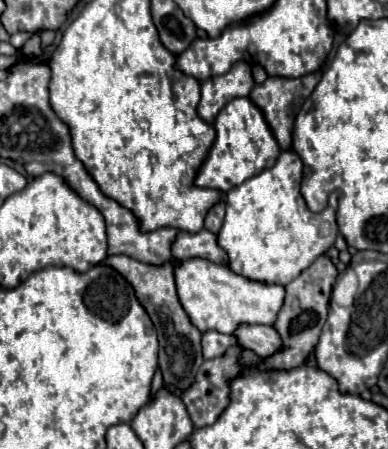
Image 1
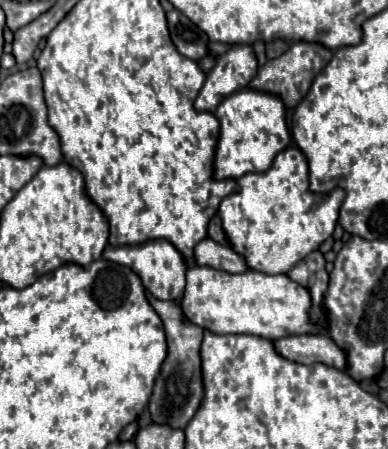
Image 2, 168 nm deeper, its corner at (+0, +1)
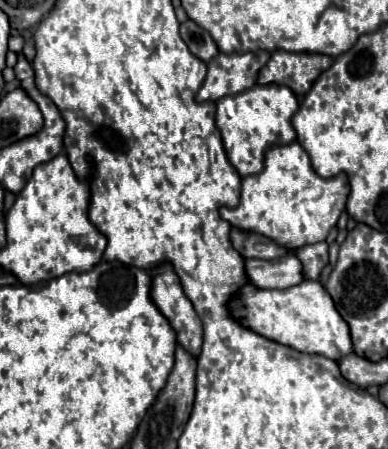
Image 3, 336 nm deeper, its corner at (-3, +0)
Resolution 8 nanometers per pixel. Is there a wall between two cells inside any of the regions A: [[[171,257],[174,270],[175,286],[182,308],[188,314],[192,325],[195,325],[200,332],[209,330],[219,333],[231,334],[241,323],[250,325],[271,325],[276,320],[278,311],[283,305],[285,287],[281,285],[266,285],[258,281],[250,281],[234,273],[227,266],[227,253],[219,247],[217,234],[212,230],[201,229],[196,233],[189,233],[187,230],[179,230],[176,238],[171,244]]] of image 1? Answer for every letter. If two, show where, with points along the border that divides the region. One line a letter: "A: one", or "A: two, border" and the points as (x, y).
A: two, border (174, 262), (191, 256), (200, 256), (213, 262), (226, 264)

